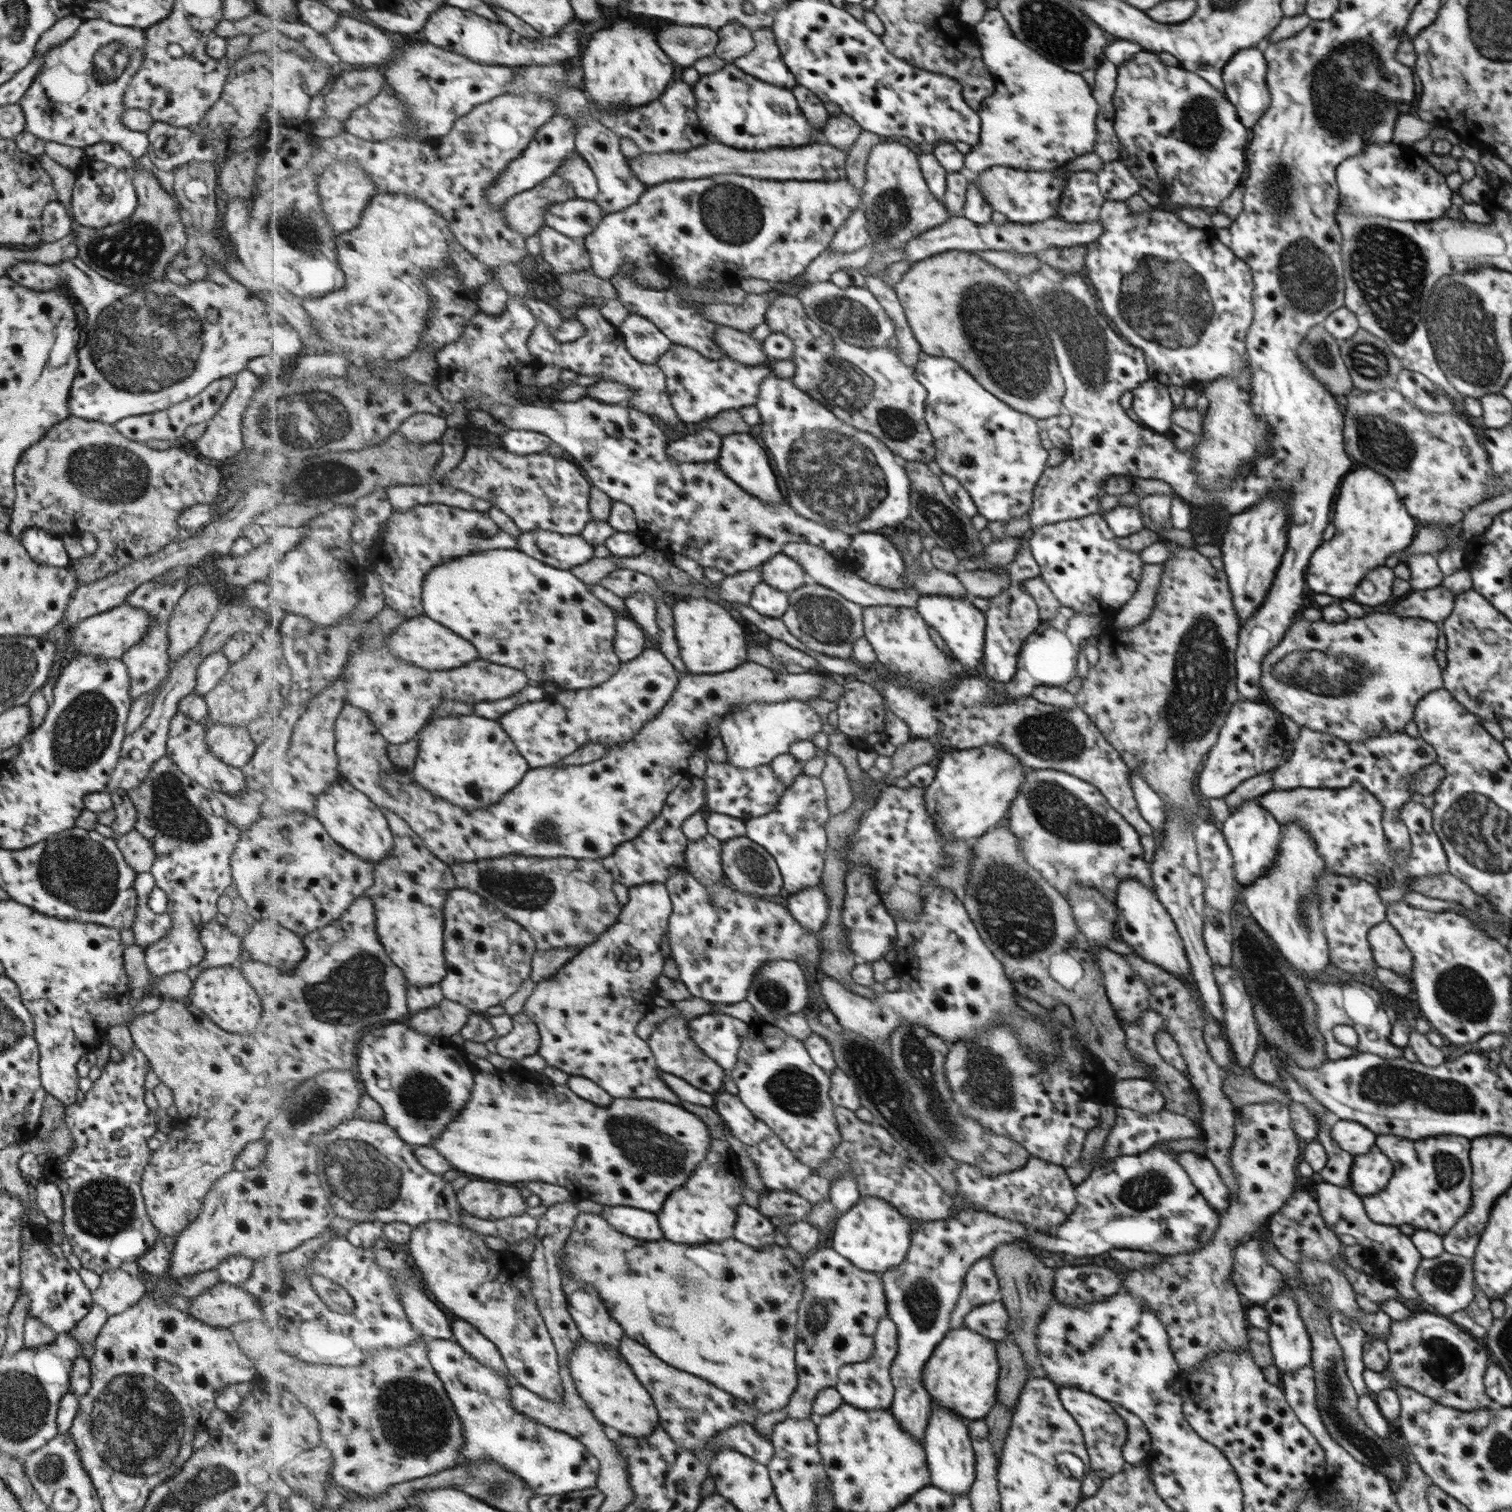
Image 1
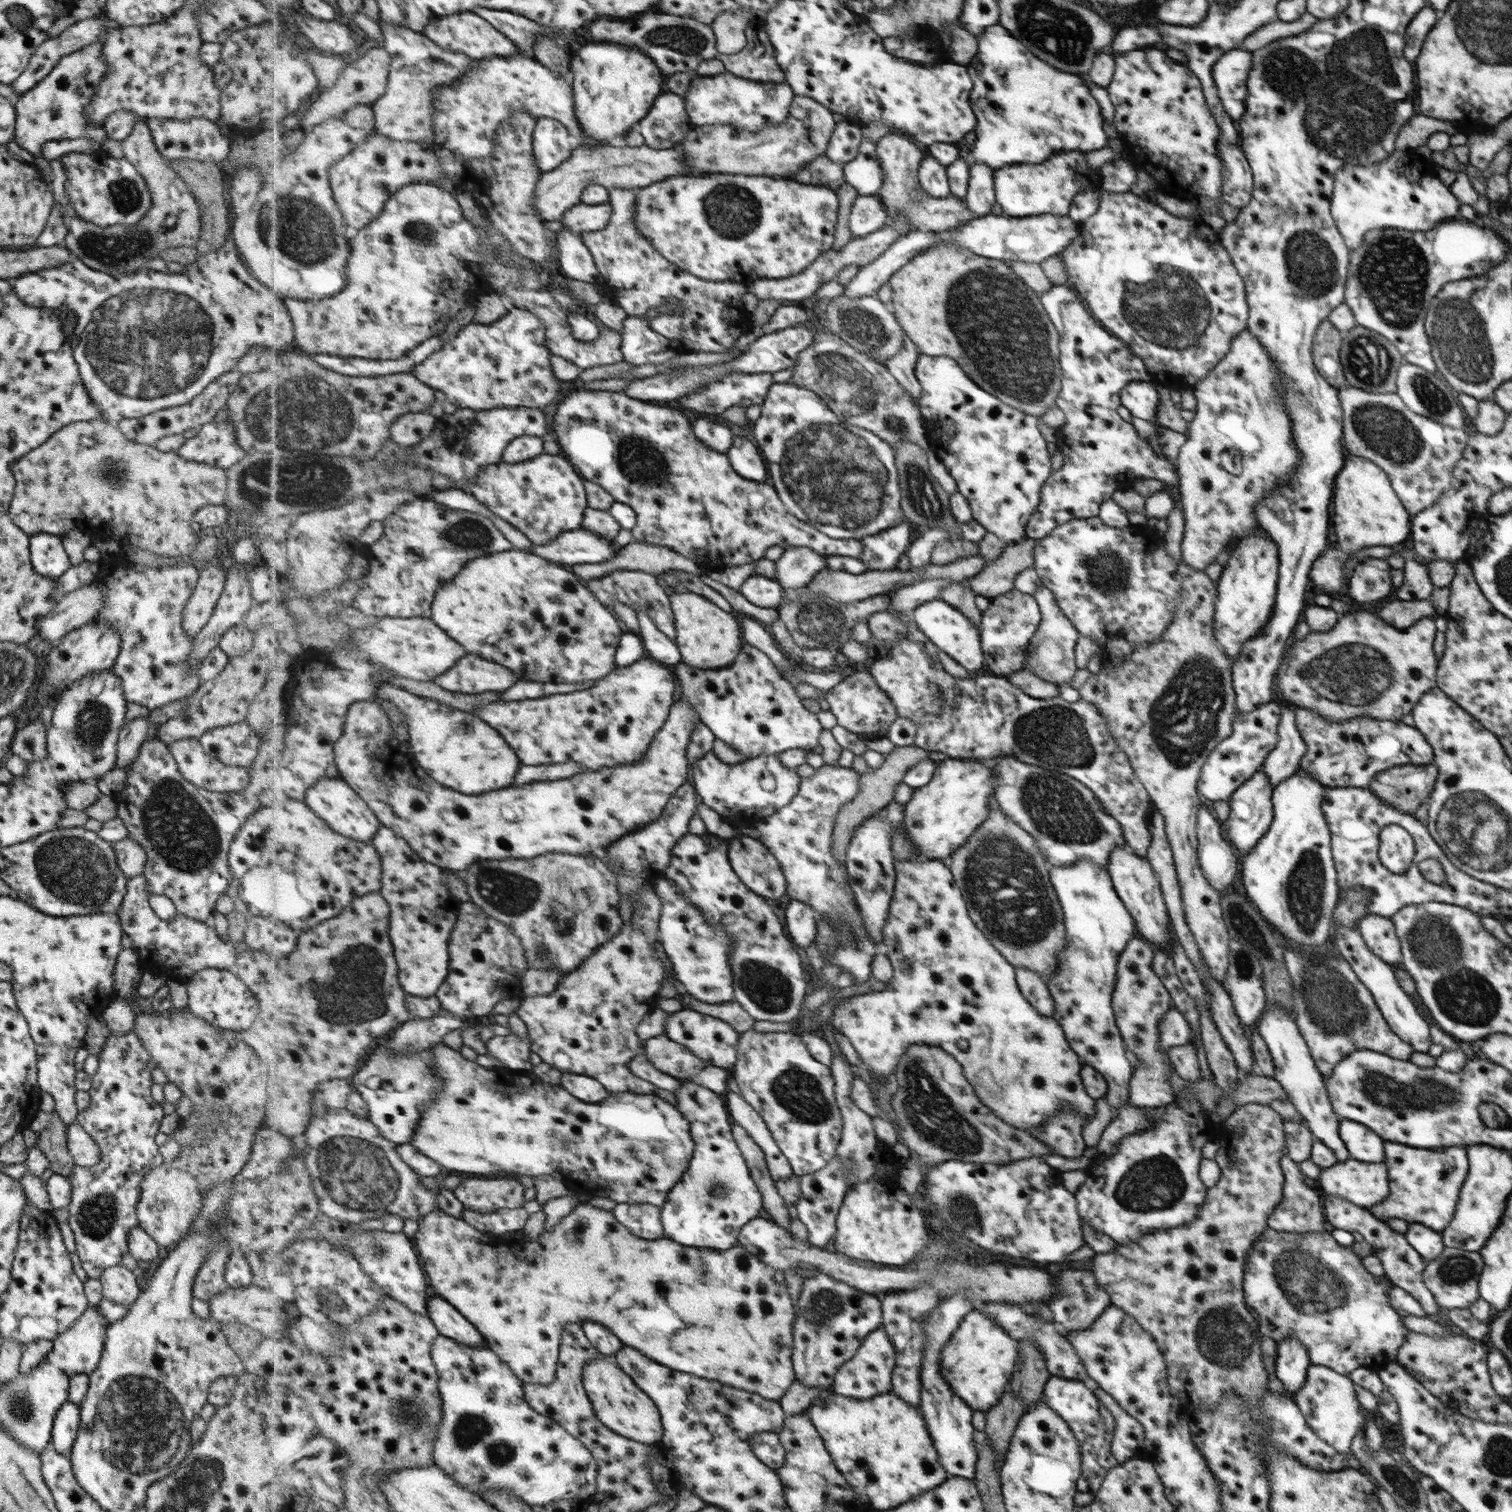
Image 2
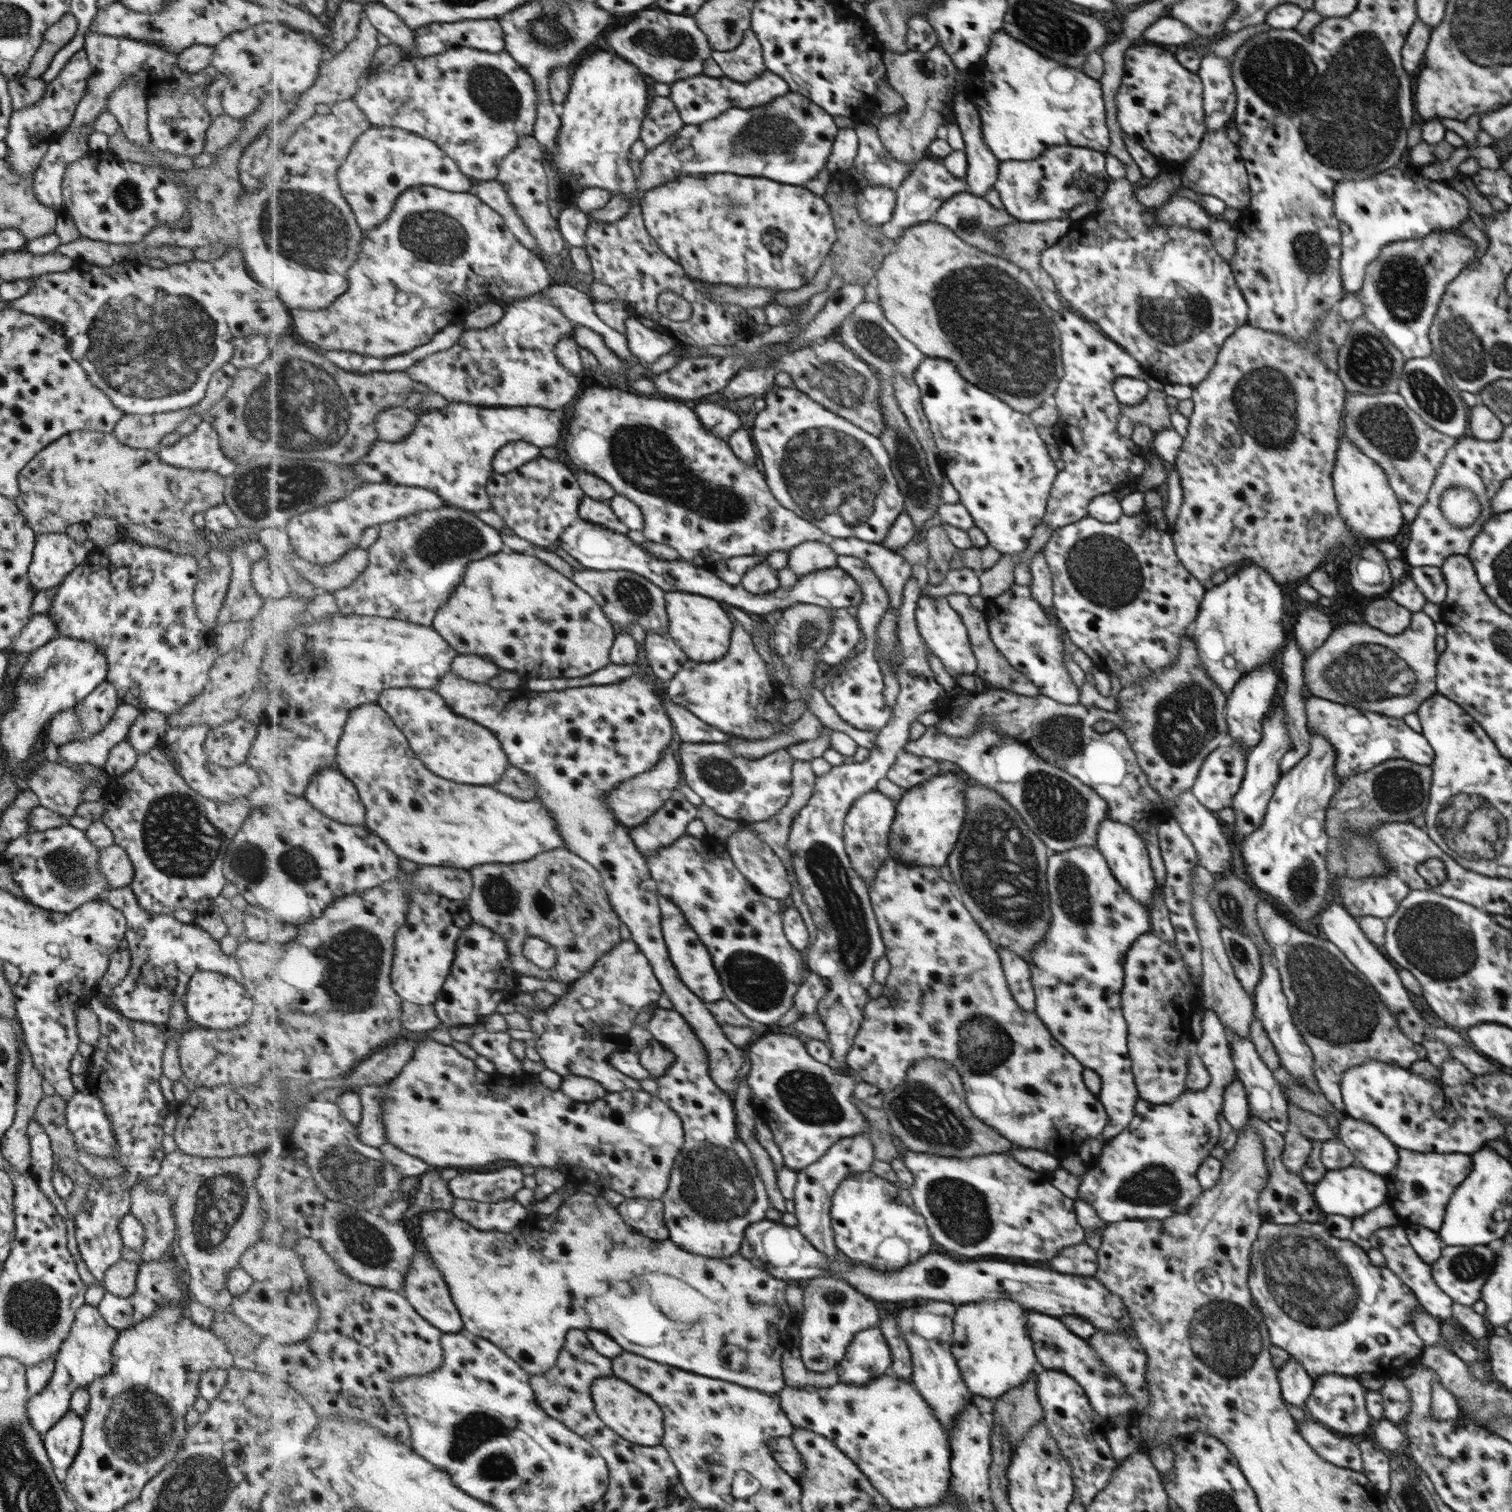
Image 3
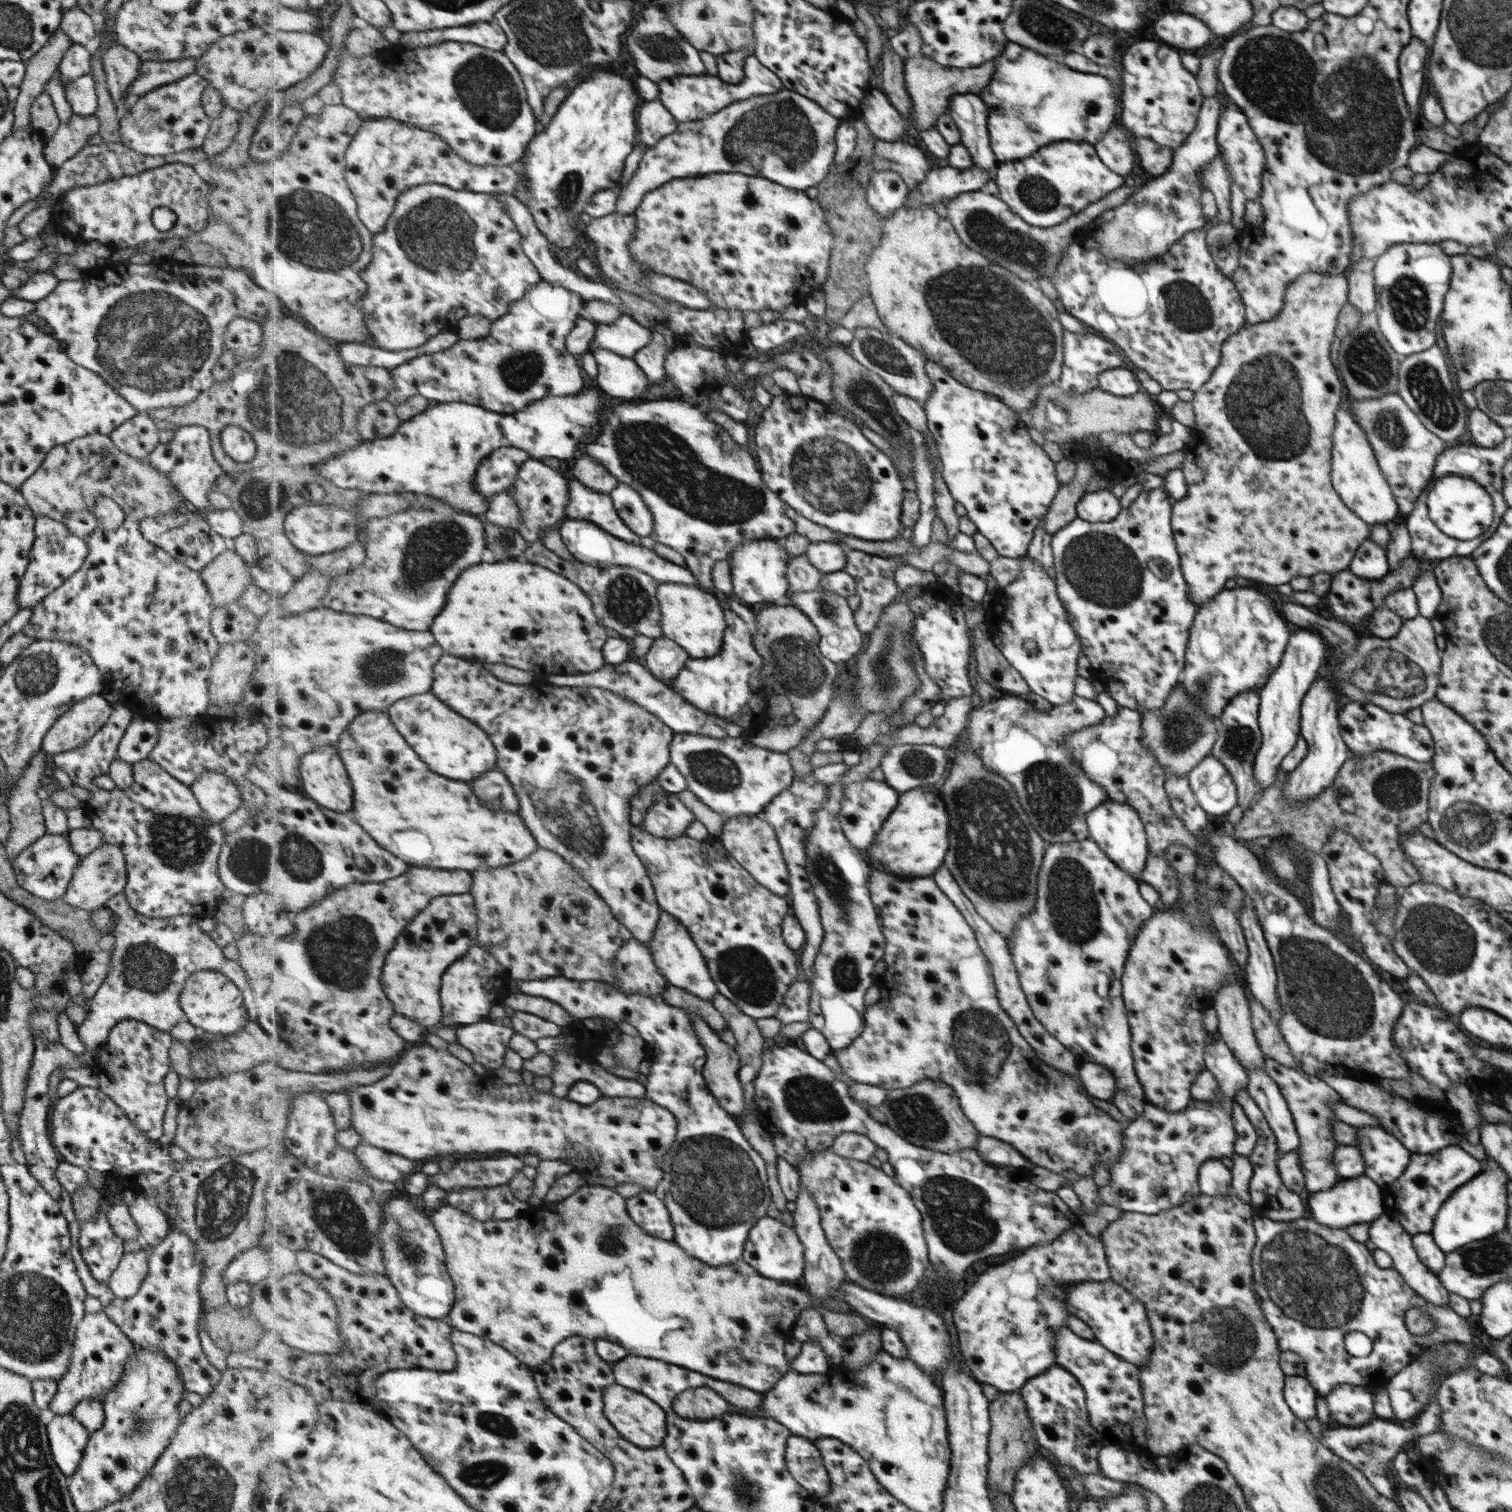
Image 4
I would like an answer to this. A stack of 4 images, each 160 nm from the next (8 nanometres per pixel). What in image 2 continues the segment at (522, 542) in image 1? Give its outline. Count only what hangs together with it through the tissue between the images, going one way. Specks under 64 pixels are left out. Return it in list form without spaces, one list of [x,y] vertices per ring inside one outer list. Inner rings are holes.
[[[585,528],[567,531],[545,546],[534,545],[532,554],[558,565],[601,564],[613,560],[621,548]]]

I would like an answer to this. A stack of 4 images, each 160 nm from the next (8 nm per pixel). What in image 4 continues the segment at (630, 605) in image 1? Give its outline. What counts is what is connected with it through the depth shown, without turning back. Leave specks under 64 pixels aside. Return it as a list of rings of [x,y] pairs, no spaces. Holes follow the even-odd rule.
[[[665,636],[654,639],[650,649],[644,663],[663,682],[676,679],[691,660],[685,648]]]

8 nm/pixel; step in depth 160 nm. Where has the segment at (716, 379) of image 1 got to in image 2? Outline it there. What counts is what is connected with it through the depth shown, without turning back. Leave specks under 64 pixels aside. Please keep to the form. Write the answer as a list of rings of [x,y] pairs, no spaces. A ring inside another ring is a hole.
[[[730,372],[728,375],[721,377],[719,380],[703,385],[698,391],[690,395],[683,395],[675,400],[674,405],[679,408],[679,404],[683,408],[687,408],[687,412],[701,412],[700,416],[707,415],[718,417],[732,406],[753,406],[762,405],[768,396],[769,389],[775,383],[774,376],[770,372],[764,373],[740,373]]]

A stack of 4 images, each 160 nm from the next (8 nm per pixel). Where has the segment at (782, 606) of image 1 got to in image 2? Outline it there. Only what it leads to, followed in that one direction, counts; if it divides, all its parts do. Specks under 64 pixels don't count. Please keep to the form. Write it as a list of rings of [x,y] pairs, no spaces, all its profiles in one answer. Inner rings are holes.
[[[754,575],[745,581],[740,591],[749,602],[765,608],[777,609],[784,599],[784,589],[778,581]]]

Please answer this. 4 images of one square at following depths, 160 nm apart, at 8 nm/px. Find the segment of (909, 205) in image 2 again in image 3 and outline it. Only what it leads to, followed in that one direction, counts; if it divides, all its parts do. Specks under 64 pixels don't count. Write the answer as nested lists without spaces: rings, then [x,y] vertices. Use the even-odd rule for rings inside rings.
[[[937,46],[929,52],[908,51],[903,55],[884,50],[884,62],[888,69],[888,82],[903,96],[906,108],[895,115],[874,112],[870,121],[878,128],[885,148],[897,160],[916,164],[924,158],[925,148],[929,148],[933,139],[941,135],[944,116],[949,112],[947,101],[952,98],[954,88],[959,83],[969,87],[973,81],[964,72],[956,70]],[[966,191],[954,194],[944,200],[940,211],[933,213],[932,220],[945,225],[956,233],[962,241],[980,249],[981,252],[997,256],[1000,256],[1000,248],[998,248],[998,242],[996,242],[996,232],[1001,227],[1018,222],[1004,209],[994,209],[981,196],[973,196]]]

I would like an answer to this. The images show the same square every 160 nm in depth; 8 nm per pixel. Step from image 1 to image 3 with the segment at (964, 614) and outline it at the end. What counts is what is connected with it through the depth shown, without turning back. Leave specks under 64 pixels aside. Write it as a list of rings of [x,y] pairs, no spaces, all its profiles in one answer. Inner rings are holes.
[[[921,596],[916,610],[916,621],[926,646],[929,650],[933,650],[933,655],[940,660],[947,674],[955,680],[957,674],[973,674],[977,664],[976,658],[973,658],[973,654],[969,650],[970,640],[967,640],[968,632],[965,632],[967,626],[963,623],[956,609],[945,602],[945,599],[943,596]],[[925,618],[931,618],[933,622],[925,624]]]

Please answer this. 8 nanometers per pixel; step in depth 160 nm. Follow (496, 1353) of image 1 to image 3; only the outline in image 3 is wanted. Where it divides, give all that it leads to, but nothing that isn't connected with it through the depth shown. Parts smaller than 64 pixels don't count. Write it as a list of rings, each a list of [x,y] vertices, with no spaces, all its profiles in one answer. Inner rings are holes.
[[[415,1239],[417,1244],[416,1255],[408,1269],[408,1276],[405,1277],[403,1294],[408,1297],[408,1301],[417,1309],[421,1316],[424,1316],[431,1324],[436,1325],[444,1333],[453,1334],[465,1329],[460,1309],[454,1303],[452,1292],[445,1281],[444,1273],[437,1268],[436,1261],[432,1253],[428,1251],[420,1239]]]

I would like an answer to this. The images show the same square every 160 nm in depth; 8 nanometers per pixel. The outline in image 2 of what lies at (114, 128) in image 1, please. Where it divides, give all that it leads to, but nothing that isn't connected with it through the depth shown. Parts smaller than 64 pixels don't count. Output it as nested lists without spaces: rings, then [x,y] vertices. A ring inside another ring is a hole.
[[[97,37],[93,44],[64,56],[43,80],[15,100],[13,141],[19,148],[28,151],[33,157],[41,157],[41,145],[47,141],[88,138],[102,144],[107,139],[102,124],[88,125],[83,118],[89,99],[95,95],[99,79],[105,75],[105,64],[101,60],[103,43],[104,37]]]

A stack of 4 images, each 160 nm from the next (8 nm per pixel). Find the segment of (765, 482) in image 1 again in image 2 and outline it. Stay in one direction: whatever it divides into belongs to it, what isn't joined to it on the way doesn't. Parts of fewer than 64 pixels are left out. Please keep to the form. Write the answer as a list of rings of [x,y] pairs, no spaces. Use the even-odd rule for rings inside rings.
[[[735,436],[728,455],[733,468],[747,480],[765,484],[767,482],[767,464],[759,452],[759,448],[741,436]]]

